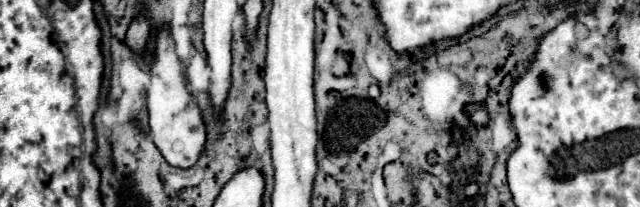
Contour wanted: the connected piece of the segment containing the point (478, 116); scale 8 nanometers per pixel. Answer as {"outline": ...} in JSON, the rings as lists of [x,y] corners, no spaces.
{"outline":[[[468,106],[468,112],[470,112],[470,118],[472,118],[472,122],[474,124],[478,124],[478,126],[486,126],[488,124],[488,114],[486,114],[486,110],[482,108],[482,106]]]}

